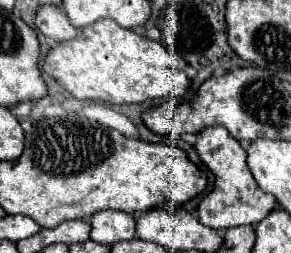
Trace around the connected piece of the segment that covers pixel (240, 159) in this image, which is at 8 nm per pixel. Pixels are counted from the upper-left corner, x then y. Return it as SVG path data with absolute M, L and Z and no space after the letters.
M209 126L207 130L197 134L195 140L195 150L201 158L201 162L211 170L211 174L215 176L215 186L209 194L205 194L197 206L197 214L199 214L199 222L203 222L205 226L213 228L213 230L227 230L231 226L243 226L243 224L257 224L261 222L275 206L275 198L267 192L263 192L253 174L247 168L245 162L245 148L231 138L231 134L227 130L223 130L223 126Z

